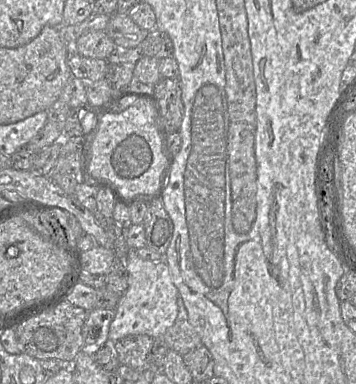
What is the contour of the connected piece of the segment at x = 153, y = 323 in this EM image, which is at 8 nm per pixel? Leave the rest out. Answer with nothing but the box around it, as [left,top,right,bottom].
[109,247,178,344]

